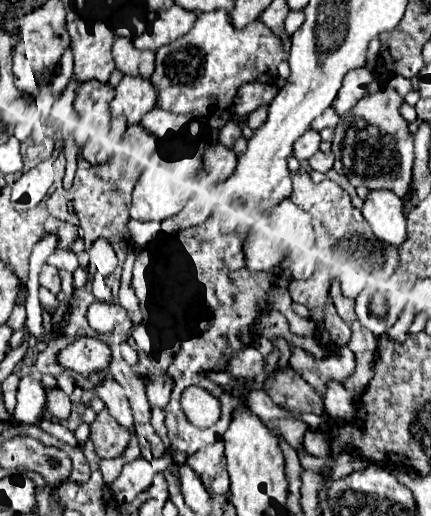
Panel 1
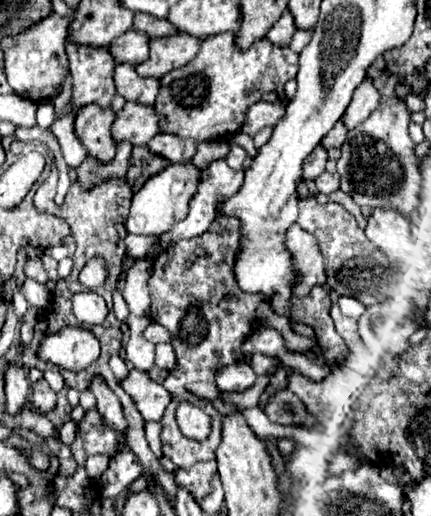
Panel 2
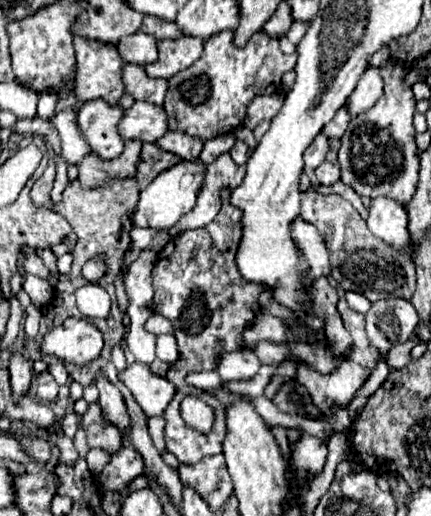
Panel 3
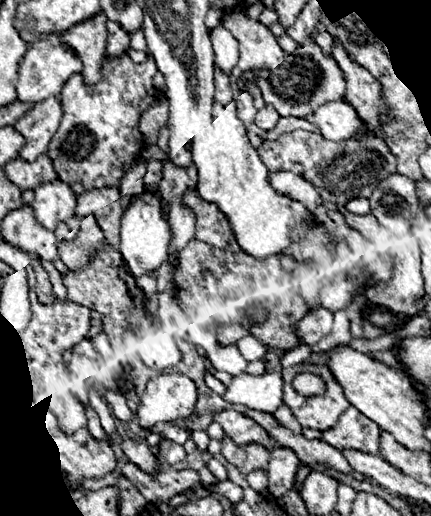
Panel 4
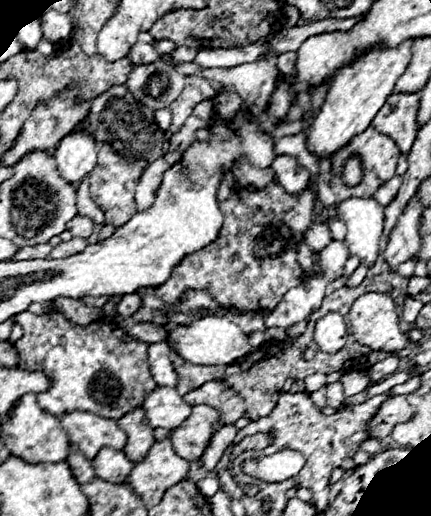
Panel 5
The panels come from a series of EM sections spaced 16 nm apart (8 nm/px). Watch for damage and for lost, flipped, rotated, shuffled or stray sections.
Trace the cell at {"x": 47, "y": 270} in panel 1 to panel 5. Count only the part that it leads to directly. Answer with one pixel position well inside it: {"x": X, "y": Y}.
{"x": 334, "y": 396}

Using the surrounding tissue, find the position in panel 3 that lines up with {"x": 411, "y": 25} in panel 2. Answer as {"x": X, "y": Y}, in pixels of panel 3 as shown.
{"x": 417, "y": 13}

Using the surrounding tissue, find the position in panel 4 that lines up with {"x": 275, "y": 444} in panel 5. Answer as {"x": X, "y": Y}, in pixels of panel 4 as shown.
{"x": 38, "y": 303}

